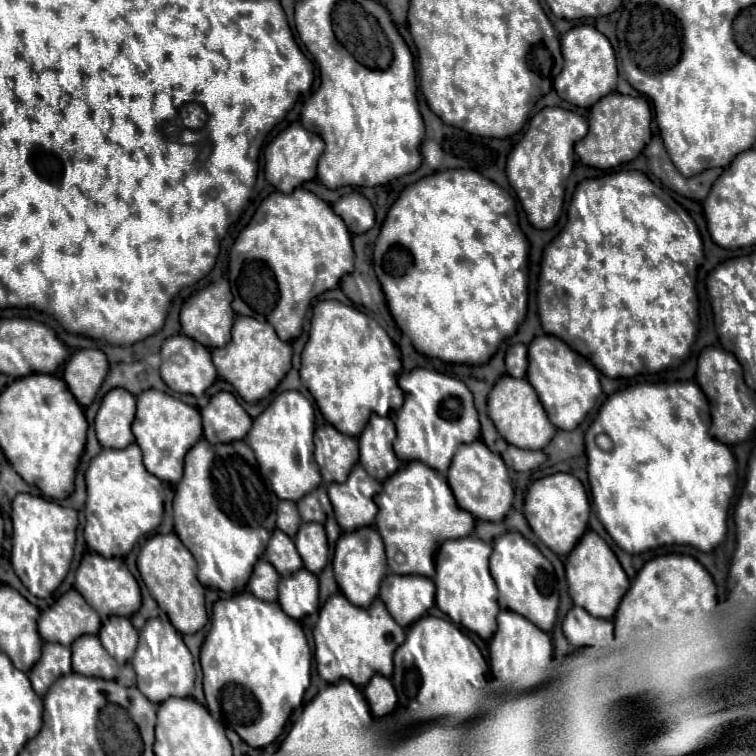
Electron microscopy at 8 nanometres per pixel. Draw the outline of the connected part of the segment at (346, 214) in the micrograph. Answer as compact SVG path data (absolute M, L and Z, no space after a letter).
M351 192L341 196L335 204L333 210L337 216L343 218L343 222L347 224L351 234L361 234L373 228L375 224L375 214L373 214L373 206L371 202L359 194L359 192Z

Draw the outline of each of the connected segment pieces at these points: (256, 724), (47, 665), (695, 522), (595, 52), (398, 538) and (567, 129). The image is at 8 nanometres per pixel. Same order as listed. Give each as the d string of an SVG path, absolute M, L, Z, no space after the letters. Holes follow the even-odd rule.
M241 592L241 594L235 594L235 596L231 596L231 598L217 600L217 602L213 604L211 628L209 628L209 632L207 632L207 636L205 636L205 642L203 642L203 646L201 646L203 688L205 688L207 708L209 708L211 716L213 716L213 698L221 698L221 712L223 712L221 716L223 716L223 720L225 720L225 724L227 724L229 728L233 728L233 730L235 730L249 746L253 746L253 748L263 748L263 746L271 744L271 742L283 732L283 726L285 726L287 718L291 716L291 712L293 712L295 708L299 708L303 703L305 690L309 688L311 682L312 657L313 655L311 650L309 650L309 644L307 644L307 638L305 638L302 625L297 620L289 618L289 616L281 610L281 606L279 606L277 602L261 602L259 598L253 598L253 594L249 594L249 592Z
M43 644L43 656L41 660L31 668L29 680L33 684L33 690L43 696L45 690L61 676L71 674L71 650L61 644Z
M693 382L633 384L633 386L627 386L627 388L611 394L603 402L603 406L599 408L597 418L593 420L593 424L589 426L589 430L585 434L585 452L587 452L587 460L589 460L587 462L587 474L589 474L591 496L593 496L597 518L605 526L605 530L613 538L613 542L627 554L641 554L641 552L647 552L647 550L653 550L653 548L661 548L661 546L671 546L671 544L689 544L689 546L693 546L693 548L697 548L701 552L711 552L725 540L725 534L727 534L727 510L729 510L729 502L731 502L731 496L733 496L733 490L735 490L735 478L737 478L735 458L733 458L731 450L723 442L719 442L717 438L713 438L709 434L709 428L699 418L697 402L699 402L699 408L701 408L701 404L705 404L705 394ZM601 432L605 432L613 440L613 450L603 452L603 450L597 448L595 436L601 434Z
M579 24L575 28L571 28L569 32L565 32L561 36L561 50L563 50L563 70L561 74L555 78L553 86L557 90L557 94L581 108L589 108L593 106L593 102L597 102L599 98L603 98L605 94L613 92L617 86L617 58L613 52L611 42L607 40L607 36L603 36L595 26L589 24Z
M407 462L403 464L393 476L389 476L385 482L383 482L383 492L379 494L377 498L377 506L379 506L379 512L377 512L377 532L381 534L383 542L385 542L385 548L387 548L387 562L389 562L389 568L395 572L395 574L425 574L427 578L433 578L435 574L435 548L437 548L437 540L447 540L447 538L463 538L463 536L469 536L473 534L473 528L475 528L475 518L461 510L453 498L453 492L449 490L449 484L447 484L447 478L443 474L437 474L437 470L425 466L423 462ZM401 552L405 554L405 562L403 564L397 564L393 560L393 556Z
M543 108L530 121L521 142L507 158L507 180L517 192L529 222L535 228L551 228L563 211L563 182L571 174L575 164L573 144L588 132L588 122L563 108Z

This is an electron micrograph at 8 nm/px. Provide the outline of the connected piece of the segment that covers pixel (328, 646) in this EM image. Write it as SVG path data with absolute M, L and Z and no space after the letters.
M343 594L331 596L319 614L319 622L313 628L315 638L315 664L319 676L327 682L341 678L355 686L365 686L373 674L393 674L393 652L405 640L405 632L393 622L385 604L377 598L369 608L353 606Z

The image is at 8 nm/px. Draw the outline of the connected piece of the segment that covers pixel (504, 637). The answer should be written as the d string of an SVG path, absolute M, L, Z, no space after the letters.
M501 610L497 616L497 624L499 628L489 644L489 660L493 676L499 680L517 682L521 686L521 690L517 692L543 684L549 676L547 668L553 658L553 644L549 634L533 626L533 622L529 622L527 618L521 618L521 614L513 614L511 610Z

